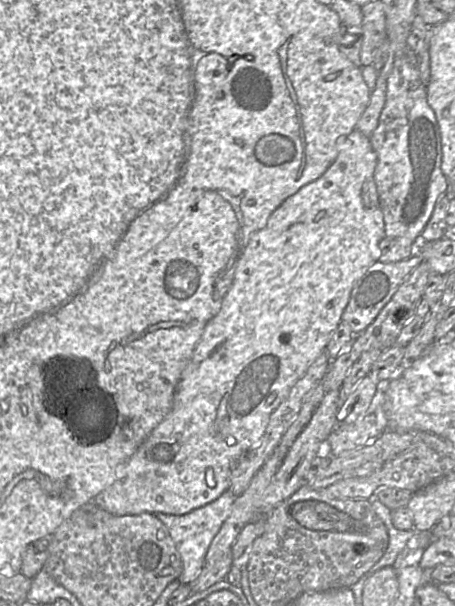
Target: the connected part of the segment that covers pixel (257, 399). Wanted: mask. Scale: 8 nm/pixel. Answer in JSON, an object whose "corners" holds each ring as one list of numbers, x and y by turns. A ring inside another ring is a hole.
{"corners":[[354,130,339,144,339,153,335,161,318,179,301,187,294,195,288,197,269,216,266,226,253,233,240,255,232,284,224,296,217,314,206,324,193,355,180,378,168,415,150,432,135,453,117,469,115,482,99,493,93,504,115,516,139,515,142,513,164,513,185,515,203,507,229,490,231,485,231,463,263,437,270,416,288,397,294,384,306,373,314,360,325,351,328,342,342,320,342,314,349,303,355,283,375,262,379,261,380,242,385,237,383,212,380,207,378,192,374,181,377,155,372,148,370,138,359,130]]}

